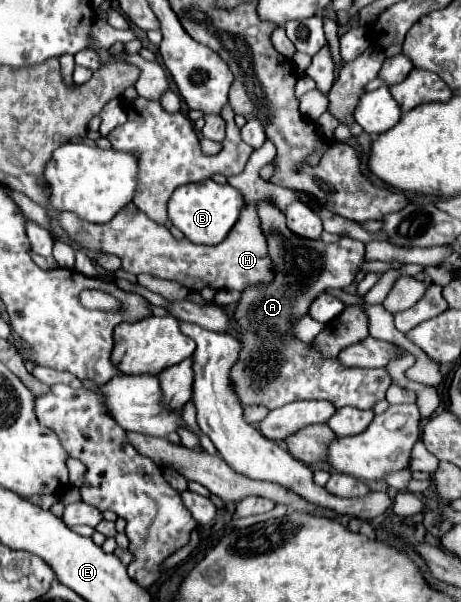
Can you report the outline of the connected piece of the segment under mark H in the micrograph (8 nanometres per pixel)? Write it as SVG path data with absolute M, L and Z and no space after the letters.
M134 203L118 211L110 223L96 225L78 221L74 213L60 213L58 223L80 247L120 257L122 269L128 267L130 273L150 273L160 279L180 279L188 289L194 287L194 291L200 291L202 287L244 291L254 285L266 285L274 279L274 263L268 257L266 237L254 205L246 205L240 211L240 219L236 221L234 229L220 245L215 246L196 245L188 239L174 239L164 225L150 221Z

